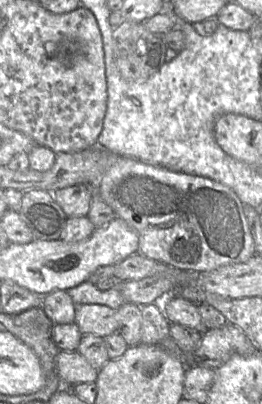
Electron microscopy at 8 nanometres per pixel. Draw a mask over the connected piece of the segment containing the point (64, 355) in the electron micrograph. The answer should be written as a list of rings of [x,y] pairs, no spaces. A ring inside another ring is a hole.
[[[60,351],[55,358],[60,380],[73,387],[79,383],[96,382],[99,370],[93,368],[77,351]]]

